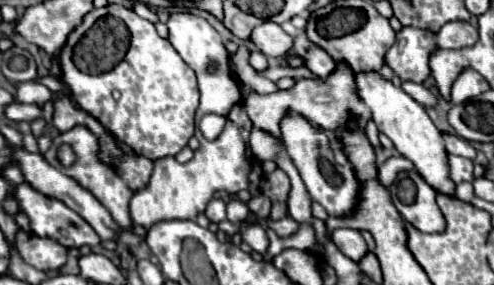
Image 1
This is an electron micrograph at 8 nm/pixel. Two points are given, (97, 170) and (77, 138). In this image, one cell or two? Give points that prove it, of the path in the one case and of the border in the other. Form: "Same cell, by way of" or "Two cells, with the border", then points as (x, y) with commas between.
Same cell, by way of (85, 152)

